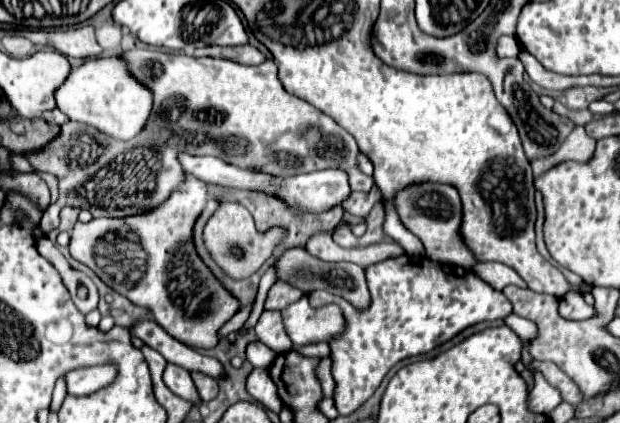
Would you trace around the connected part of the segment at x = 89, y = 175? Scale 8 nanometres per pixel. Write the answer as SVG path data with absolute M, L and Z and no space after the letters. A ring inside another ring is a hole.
M153 49L125 51L123 57L129 61L129 69L153 89L155 107L153 117L145 127L145 137L127 143L113 139L105 141L105 135L95 129L77 125L77 133L85 139L73 149L75 145L61 145L65 139L67 143L69 139L75 139L75 125L69 123L63 127L61 137L47 149L25 155L33 169L53 173L61 177L61 181L69 177L69 185L73 185L73 181L77 181L77 185L89 185L89 181L97 181L101 169L125 165L125 169L129 169L129 181L125 181L125 185L129 185L129 197L125 197L129 205L125 205L125 209L113 209L113 217L141 215L171 197L169 193L183 181L177 177L177 151L213 155L241 169L283 177L341 167L349 169L351 190L369 192L373 187L373 176L361 173L357 167L359 147L355 139L311 103L289 95L277 77L279 69L273 59L257 67L247 67L229 59L197 59L185 53L163 53ZM101 141L105 141L103 149ZM69 153L71 157L81 157L81 161L73 161ZM89 157L97 159L89 161Z

